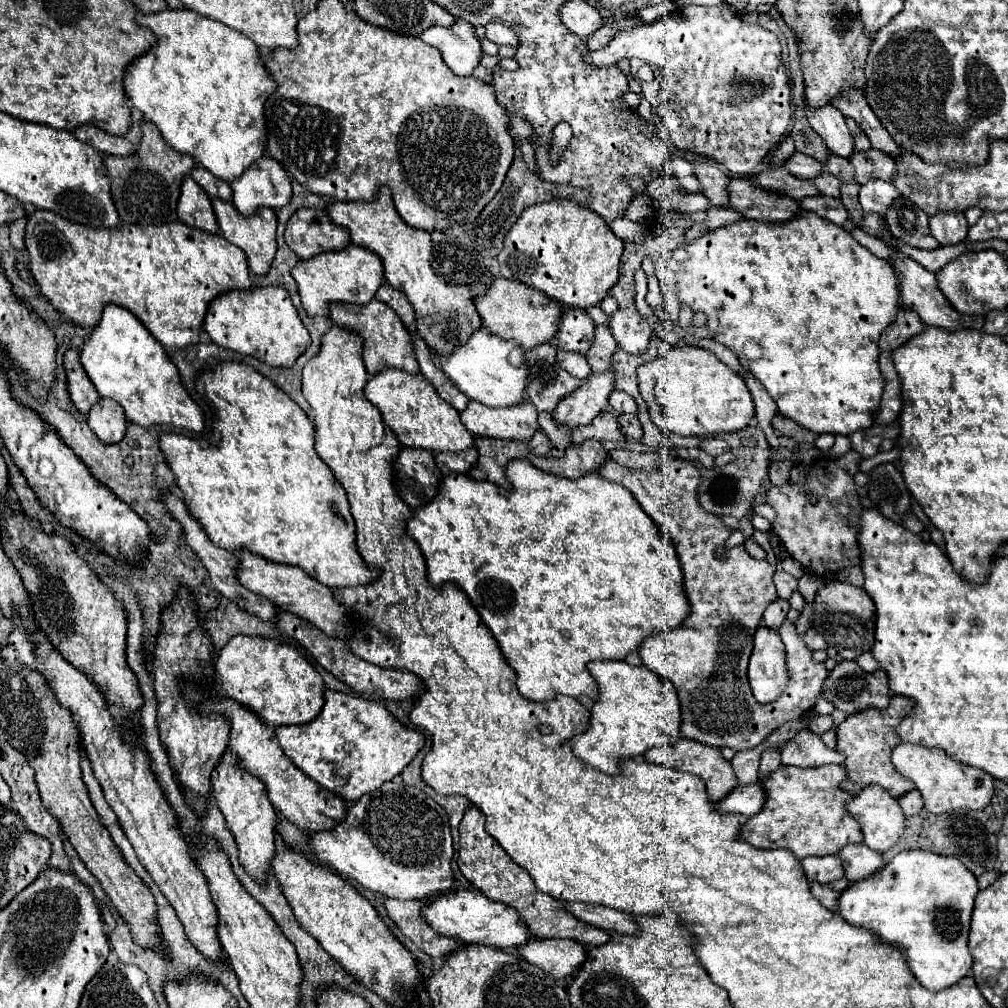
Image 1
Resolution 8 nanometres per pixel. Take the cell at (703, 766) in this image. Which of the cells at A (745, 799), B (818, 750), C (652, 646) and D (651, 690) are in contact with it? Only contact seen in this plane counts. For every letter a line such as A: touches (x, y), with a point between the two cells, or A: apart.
A: touches (726, 794)
B: apart
C: touches (700, 742)
D: touches (661, 745)

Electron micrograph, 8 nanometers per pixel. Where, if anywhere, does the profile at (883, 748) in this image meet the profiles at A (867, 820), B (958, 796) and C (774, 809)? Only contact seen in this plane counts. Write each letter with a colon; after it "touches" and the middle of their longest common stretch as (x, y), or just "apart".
A: touches (878, 785)
B: touches (896, 768)
C: touches (844, 781)

